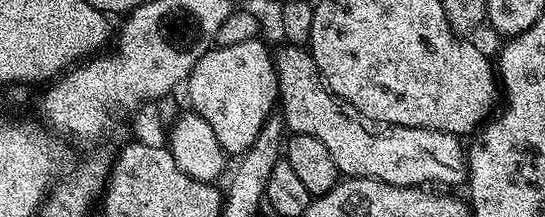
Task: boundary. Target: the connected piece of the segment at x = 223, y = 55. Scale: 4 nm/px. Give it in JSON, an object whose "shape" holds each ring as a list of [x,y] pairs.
{"shape":[[[256,38],[238,46],[213,46],[193,66],[185,81],[187,96],[191,99],[190,111],[209,122],[213,134],[217,134],[217,142],[221,142],[227,154],[249,150],[261,126],[272,115],[274,108],[271,107],[277,104],[279,77],[275,74],[273,52],[261,41]]]}

